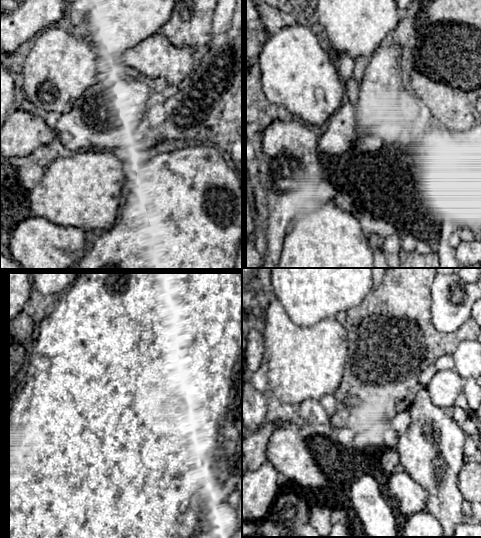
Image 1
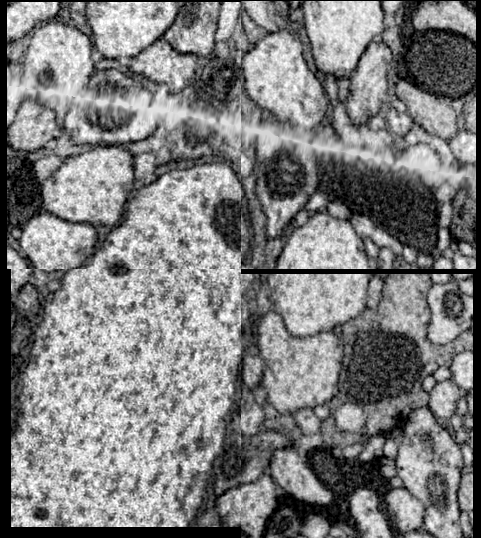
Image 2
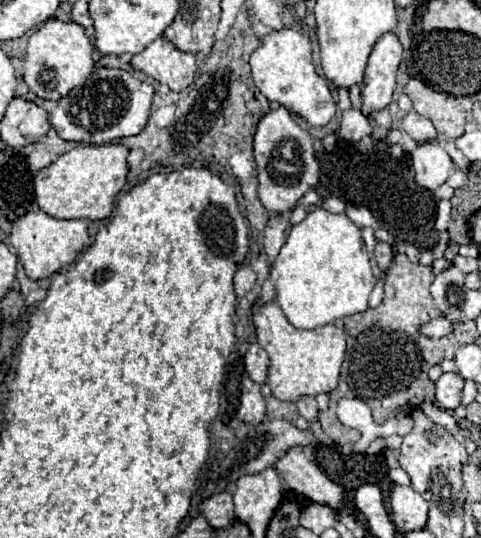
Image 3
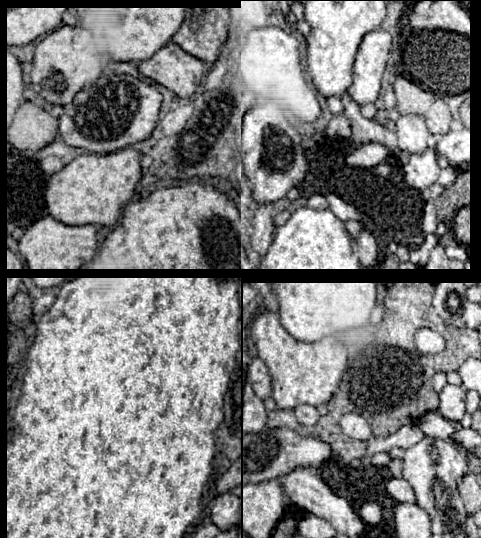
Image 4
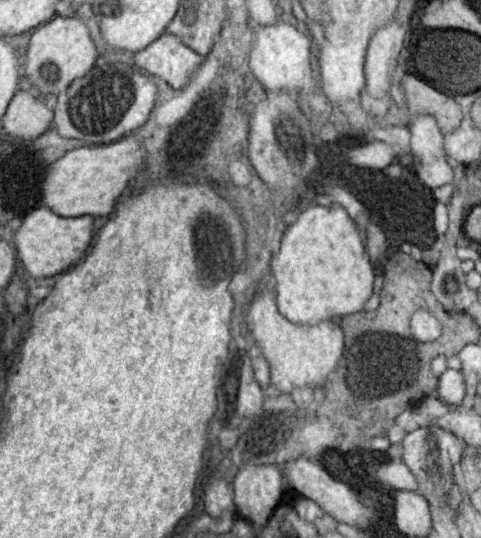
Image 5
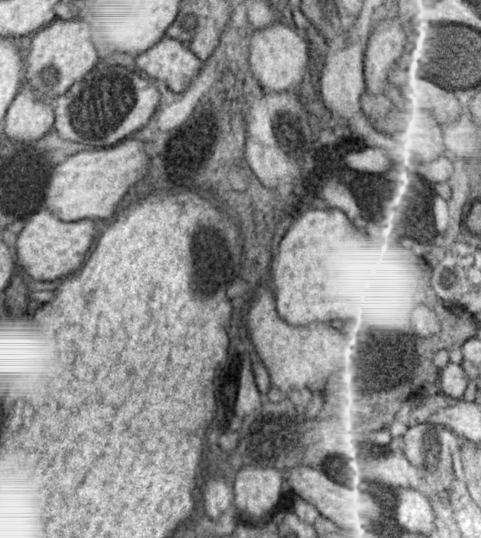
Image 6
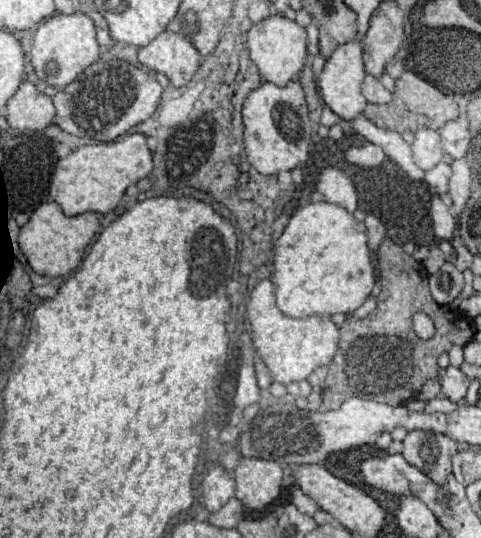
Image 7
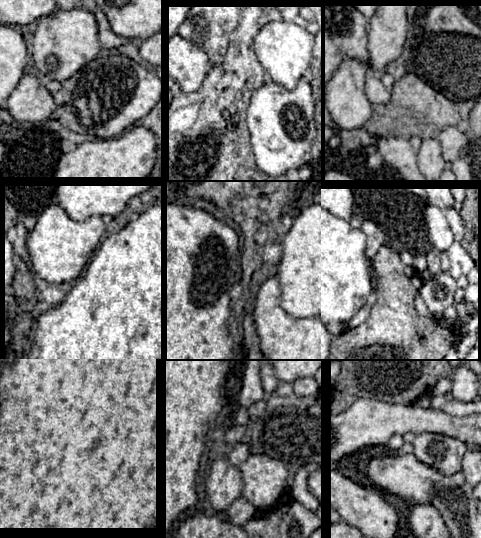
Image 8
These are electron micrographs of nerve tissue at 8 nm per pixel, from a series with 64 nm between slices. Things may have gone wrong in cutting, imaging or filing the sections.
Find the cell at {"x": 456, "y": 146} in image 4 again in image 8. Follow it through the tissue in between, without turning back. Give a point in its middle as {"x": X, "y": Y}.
{"x": 453, "y": 141}

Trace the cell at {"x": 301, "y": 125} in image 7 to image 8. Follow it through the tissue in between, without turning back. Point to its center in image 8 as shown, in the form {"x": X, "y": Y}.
{"x": 281, "y": 121}

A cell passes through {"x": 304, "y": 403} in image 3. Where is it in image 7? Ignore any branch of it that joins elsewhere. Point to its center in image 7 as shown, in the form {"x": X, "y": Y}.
{"x": 298, "y": 389}

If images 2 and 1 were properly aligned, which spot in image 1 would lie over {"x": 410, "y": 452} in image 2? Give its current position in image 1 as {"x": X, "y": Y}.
{"x": 413, "y": 438}

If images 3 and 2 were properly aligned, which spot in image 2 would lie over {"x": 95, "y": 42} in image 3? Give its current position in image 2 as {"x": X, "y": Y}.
{"x": 96, "y": 42}

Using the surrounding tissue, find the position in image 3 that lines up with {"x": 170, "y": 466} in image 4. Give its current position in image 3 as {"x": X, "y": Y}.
{"x": 163, "y": 458}

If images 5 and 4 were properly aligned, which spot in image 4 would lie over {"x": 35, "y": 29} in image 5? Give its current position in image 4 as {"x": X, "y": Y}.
{"x": 42, "y": 37}

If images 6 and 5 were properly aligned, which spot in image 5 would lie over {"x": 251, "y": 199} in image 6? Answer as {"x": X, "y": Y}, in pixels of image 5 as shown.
{"x": 251, "y": 194}

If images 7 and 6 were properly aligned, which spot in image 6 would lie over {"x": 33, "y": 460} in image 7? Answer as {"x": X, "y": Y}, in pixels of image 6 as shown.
{"x": 33, "y": 465}

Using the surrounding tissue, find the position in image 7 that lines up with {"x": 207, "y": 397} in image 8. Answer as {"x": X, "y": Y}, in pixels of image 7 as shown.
{"x": 201, "y": 396}

